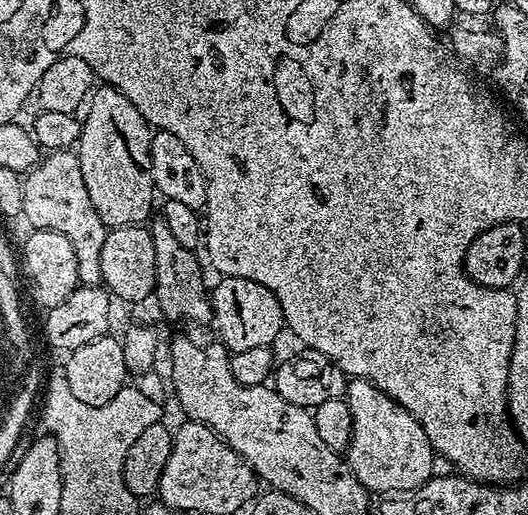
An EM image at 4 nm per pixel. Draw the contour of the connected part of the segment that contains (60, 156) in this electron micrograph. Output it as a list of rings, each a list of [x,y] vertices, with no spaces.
[[[51,150],[49,153],[43,154],[34,166],[25,172],[22,180],[22,215],[31,223],[29,225],[31,228],[40,231],[55,231],[68,237],[68,241],[76,253],[78,274],[83,284],[98,285],[102,283],[100,249],[108,228],[100,221],[98,214],[92,209],[91,202],[88,201],[88,191],[84,189],[84,179],[80,173],[78,156],[73,150]]]

